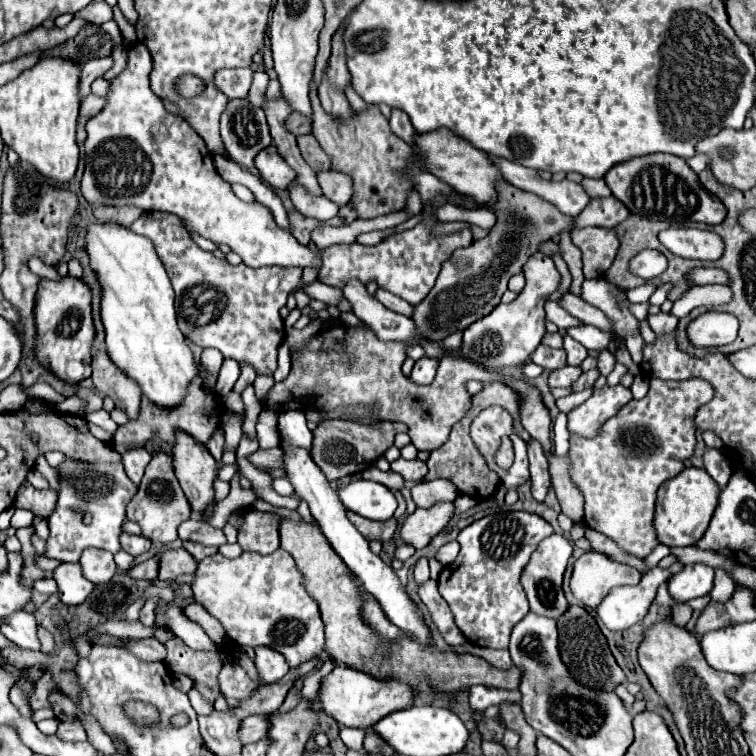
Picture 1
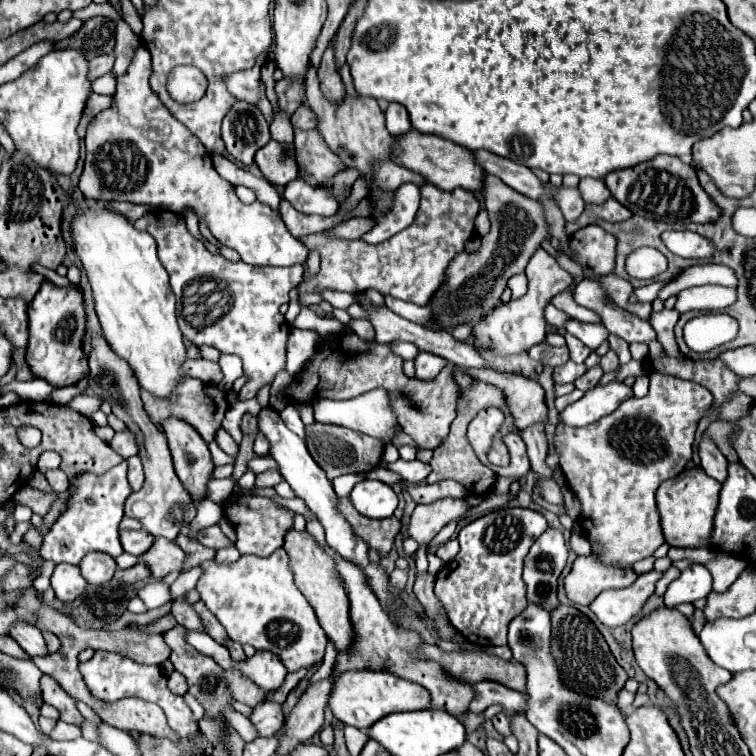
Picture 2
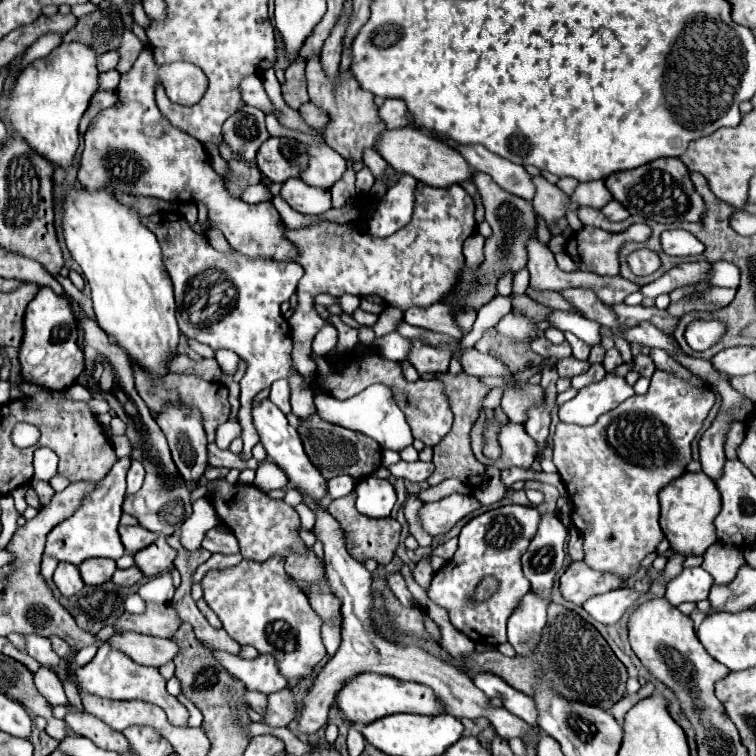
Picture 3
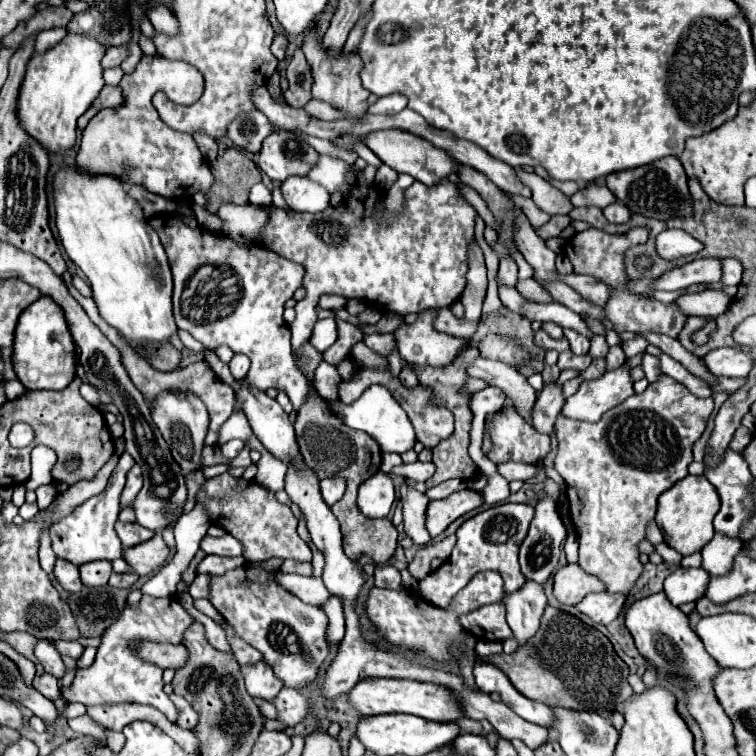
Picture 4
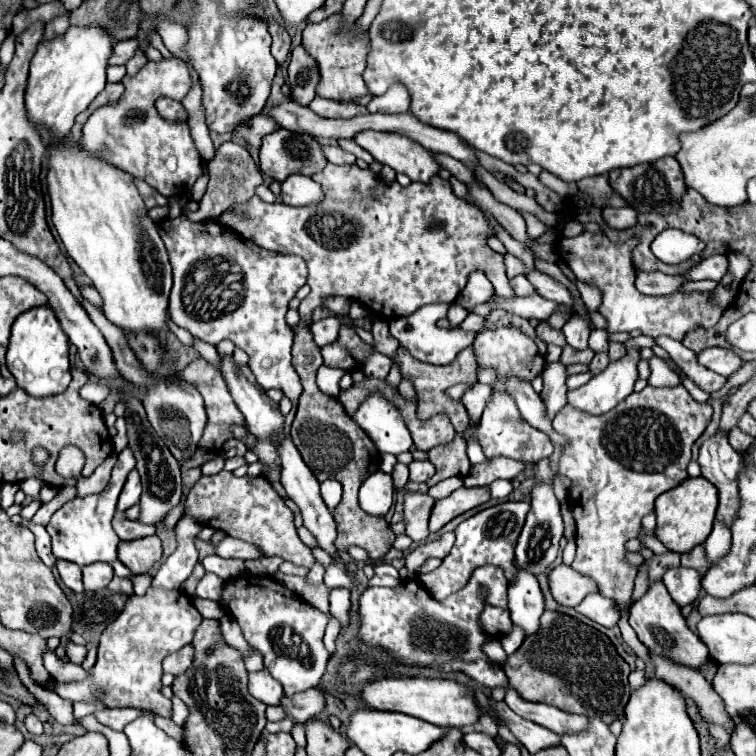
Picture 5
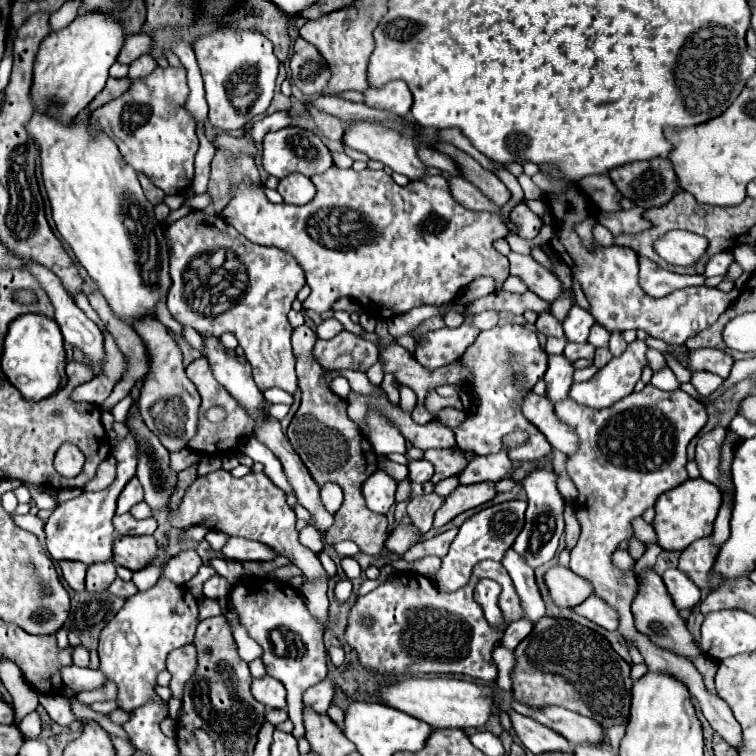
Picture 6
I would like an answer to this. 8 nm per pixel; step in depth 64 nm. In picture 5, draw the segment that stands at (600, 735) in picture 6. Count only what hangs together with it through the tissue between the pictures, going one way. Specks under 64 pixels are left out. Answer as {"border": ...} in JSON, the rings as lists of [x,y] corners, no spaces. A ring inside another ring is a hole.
{"border":[[[498,566],[476,568],[470,582],[460,592],[448,596],[444,602],[434,600],[420,586],[418,578],[402,580],[396,588],[368,588],[360,596],[358,612],[360,612],[362,624],[358,634],[368,646],[386,648],[388,652],[392,652],[394,656],[402,658],[408,664],[422,664],[422,666],[444,670],[444,672],[460,670],[490,690],[504,688],[506,690],[504,702],[516,714],[560,736],[564,732],[580,732],[580,728],[584,730],[588,724],[586,716],[568,714],[558,710],[556,706],[528,702],[522,696],[518,696],[518,692],[512,690],[512,686],[508,684],[504,670],[480,650],[480,646],[490,638],[484,632],[480,632],[480,628],[476,626],[476,618],[486,604],[506,608],[506,592],[508,592],[508,582],[504,572]],[[484,592],[488,592],[488,596]]]}

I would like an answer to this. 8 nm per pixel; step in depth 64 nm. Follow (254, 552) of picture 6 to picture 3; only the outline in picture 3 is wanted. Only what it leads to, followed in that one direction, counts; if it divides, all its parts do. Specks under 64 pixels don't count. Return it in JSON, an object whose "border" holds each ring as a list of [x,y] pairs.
{"border":[[[212,528],[206,532],[204,540],[202,540],[202,548],[214,552],[222,552],[222,554],[234,554],[238,552],[238,542],[232,534],[228,532],[220,532],[218,528]]]}

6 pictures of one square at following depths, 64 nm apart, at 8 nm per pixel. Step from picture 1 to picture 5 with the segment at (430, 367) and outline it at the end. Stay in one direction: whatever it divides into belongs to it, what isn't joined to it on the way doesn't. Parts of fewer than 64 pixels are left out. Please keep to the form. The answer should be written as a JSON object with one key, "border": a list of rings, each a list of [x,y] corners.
{"border":[[[450,304],[424,305],[418,312],[402,318],[392,318],[390,320],[390,334],[400,342],[400,346],[416,360],[428,362],[428,364],[450,364],[460,350],[466,346],[472,346],[474,336],[472,332],[462,332],[462,330],[442,330],[436,326],[436,322],[447,315]]]}

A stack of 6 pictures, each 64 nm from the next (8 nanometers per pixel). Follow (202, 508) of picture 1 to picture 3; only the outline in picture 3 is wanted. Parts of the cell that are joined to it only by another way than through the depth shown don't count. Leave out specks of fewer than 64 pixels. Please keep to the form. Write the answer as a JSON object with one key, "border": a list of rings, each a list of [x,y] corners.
{"border":[[[168,406],[166,412],[156,416],[156,422],[168,438],[178,472],[188,484],[196,486],[208,468],[206,434],[200,414],[190,408]]]}

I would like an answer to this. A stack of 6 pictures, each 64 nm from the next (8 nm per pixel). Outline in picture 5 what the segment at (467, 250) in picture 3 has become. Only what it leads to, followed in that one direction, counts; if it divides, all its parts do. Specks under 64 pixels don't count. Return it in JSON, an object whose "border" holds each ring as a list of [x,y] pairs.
{"border":[[[472,272],[458,300],[468,312],[472,312],[478,304],[486,302],[492,294],[494,294],[494,288],[490,284],[490,280],[484,275],[484,272]]]}

